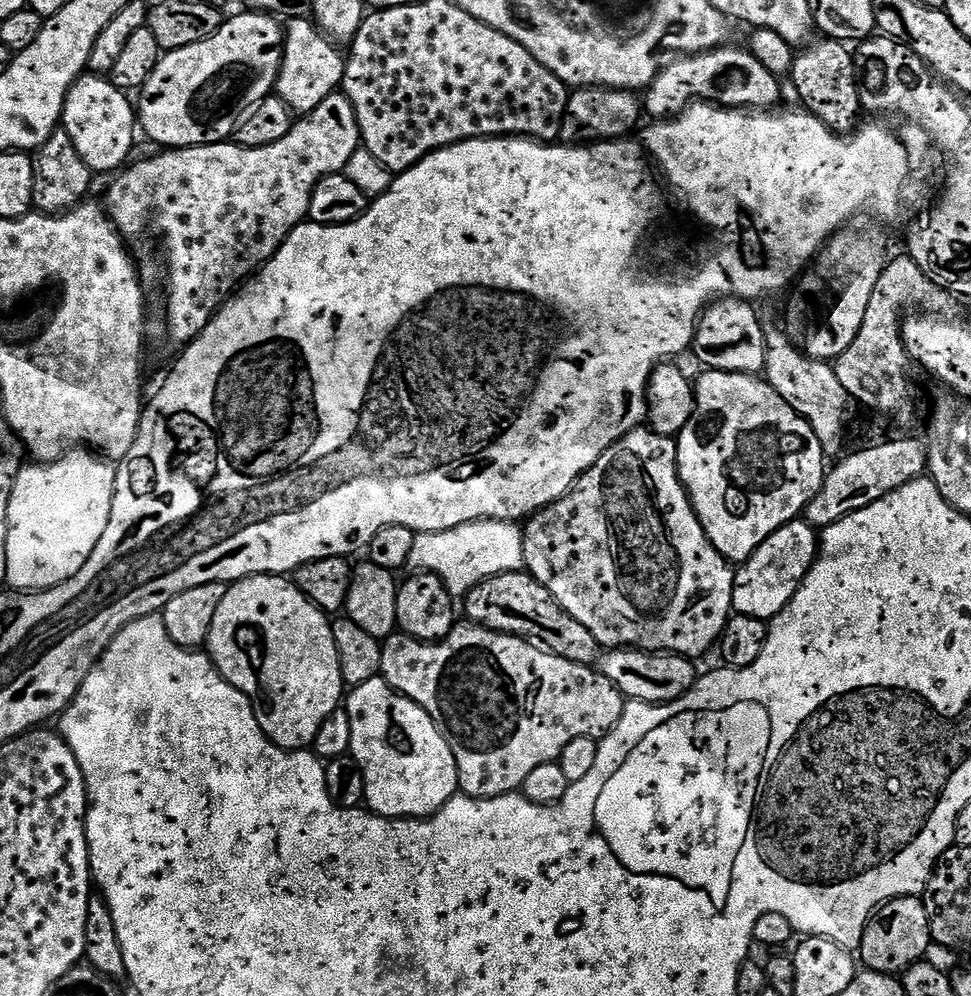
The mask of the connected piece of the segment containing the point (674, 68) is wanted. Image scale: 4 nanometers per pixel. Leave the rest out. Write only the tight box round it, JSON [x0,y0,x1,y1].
[643,46,781,118]

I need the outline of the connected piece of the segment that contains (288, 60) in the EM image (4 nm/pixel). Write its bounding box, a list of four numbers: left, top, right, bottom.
[275,18,346,114]

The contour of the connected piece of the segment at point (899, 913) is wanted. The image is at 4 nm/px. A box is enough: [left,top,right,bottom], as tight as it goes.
[858,896,932,974]

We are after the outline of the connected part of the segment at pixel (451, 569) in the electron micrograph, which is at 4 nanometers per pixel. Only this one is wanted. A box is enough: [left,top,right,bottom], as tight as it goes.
[408,520,524,598]

